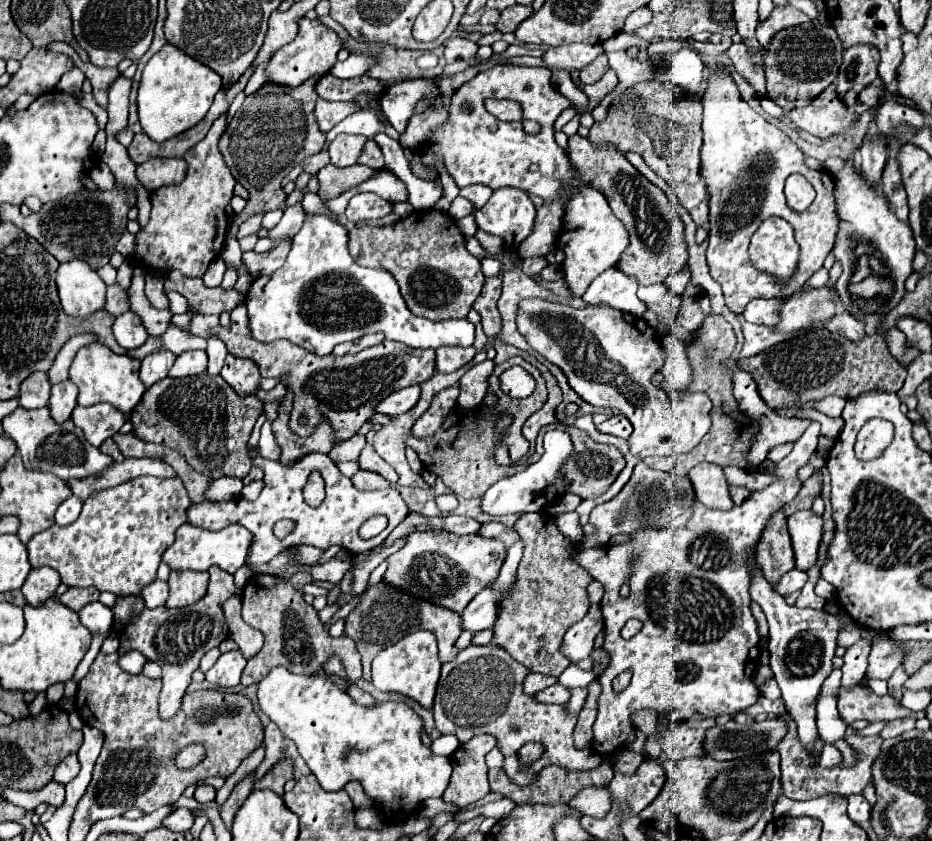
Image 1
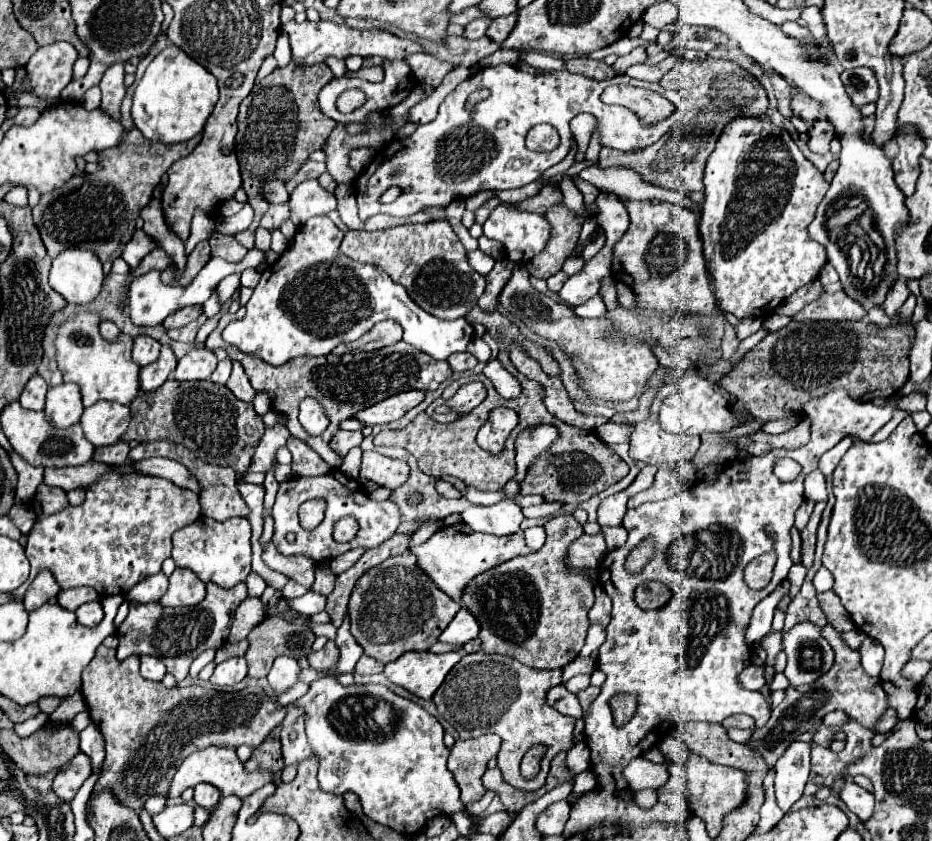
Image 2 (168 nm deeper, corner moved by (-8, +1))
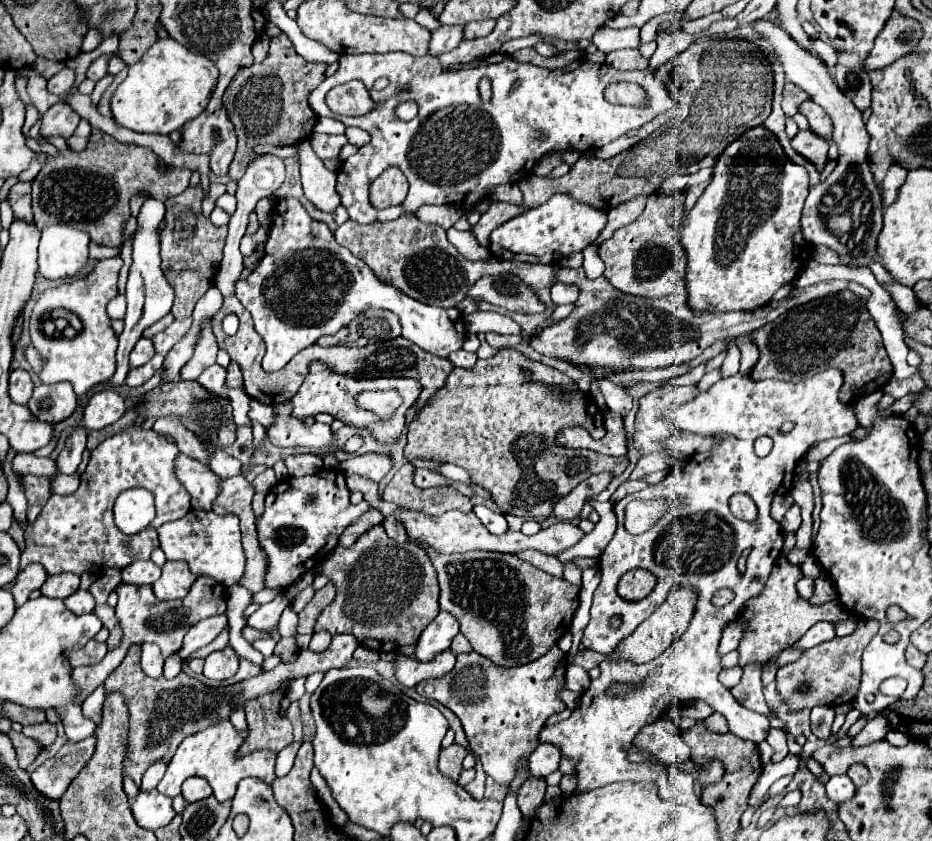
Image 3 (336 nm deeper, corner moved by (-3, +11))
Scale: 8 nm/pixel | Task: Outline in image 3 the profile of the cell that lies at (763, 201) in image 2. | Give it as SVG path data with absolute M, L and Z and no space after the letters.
M763 126L749 128L717 156L709 186L699 196L693 210L687 212L685 222L681 222L679 228L681 246L689 256L687 292L693 310L755 310L765 306L781 286L793 284L811 256L811 246L801 232L801 212L807 192L809 174L805 166L793 164L785 156L777 136Z

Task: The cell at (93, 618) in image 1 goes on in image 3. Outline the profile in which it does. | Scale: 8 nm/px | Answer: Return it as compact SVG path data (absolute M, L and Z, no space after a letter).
M77 590L65 600L65 606L75 614L89 614L95 610L95 600L87 590Z

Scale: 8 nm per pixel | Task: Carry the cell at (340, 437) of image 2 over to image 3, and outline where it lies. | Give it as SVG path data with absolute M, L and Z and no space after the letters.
M291 402L275 406L277 420L271 428L267 428L267 434L275 446L281 448L291 448L291 446L305 446L305 448L329 448L323 454L325 468L339 468L337 460L337 442L335 442L335 432L331 430L329 424L319 424L315 422L313 426L301 424L301 420L291 418Z

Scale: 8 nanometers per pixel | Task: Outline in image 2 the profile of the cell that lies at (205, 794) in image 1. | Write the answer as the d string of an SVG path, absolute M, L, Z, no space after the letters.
M198 784L194 788L194 802L206 810L212 810L220 800L220 794L218 794L218 788L210 786L210 784Z

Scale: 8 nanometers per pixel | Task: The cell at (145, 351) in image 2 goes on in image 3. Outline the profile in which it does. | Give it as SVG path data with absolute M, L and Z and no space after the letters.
M141 338L141 340L137 340L135 348L131 350L131 358L129 358L129 364L131 364L131 366L141 366L141 364L149 362L153 354L155 354L155 346L153 346L153 340L149 340L149 338Z

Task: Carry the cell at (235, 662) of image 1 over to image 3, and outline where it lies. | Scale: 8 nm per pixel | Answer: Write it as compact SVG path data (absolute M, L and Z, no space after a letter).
M227 646L225 650L211 652L205 658L203 674L207 678L213 678L213 680L225 680L225 678L231 678L237 672L237 666L239 666L239 658L237 658L235 650L231 646Z

